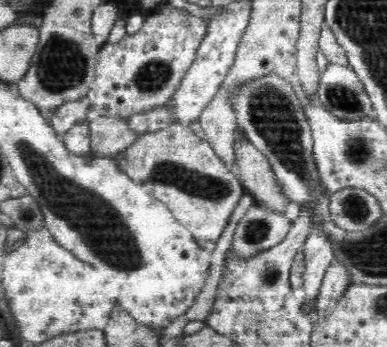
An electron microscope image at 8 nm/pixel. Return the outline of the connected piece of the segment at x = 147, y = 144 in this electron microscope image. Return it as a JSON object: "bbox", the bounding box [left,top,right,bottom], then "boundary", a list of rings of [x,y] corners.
{"bbox":[113,123,245,244],"boundary":[[[174,123],[161,131],[142,134],[142,141],[138,141],[138,145],[130,149],[130,153],[122,153],[122,157],[113,158],[135,182],[156,187],[158,181],[159,203],[164,203],[168,207],[176,221],[180,222],[199,244],[205,241],[216,243],[222,237],[240,197],[245,194],[245,186],[242,185],[238,174],[224,164],[214,152],[212,145],[197,137],[190,126]]]}

